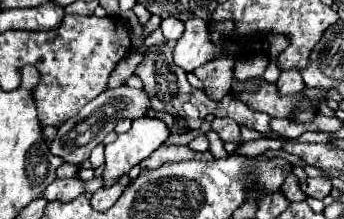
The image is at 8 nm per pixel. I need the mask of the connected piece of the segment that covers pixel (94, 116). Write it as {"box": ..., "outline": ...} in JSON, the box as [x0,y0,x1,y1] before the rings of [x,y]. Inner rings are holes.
{"box":[49,86,149,164],"outline":[[[119,86],[113,90],[107,90],[103,94],[99,94],[95,100],[91,100],[77,116],[73,116],[71,120],[67,120],[67,124],[63,124],[55,136],[55,140],[51,142],[49,150],[55,156],[61,156],[65,162],[73,162],[73,164],[81,164],[85,160],[89,160],[91,150],[103,142],[103,138],[113,132],[115,124],[121,118],[141,118],[145,116],[145,112],[149,110],[149,100],[147,94],[143,90],[131,88],[131,86]]]}

